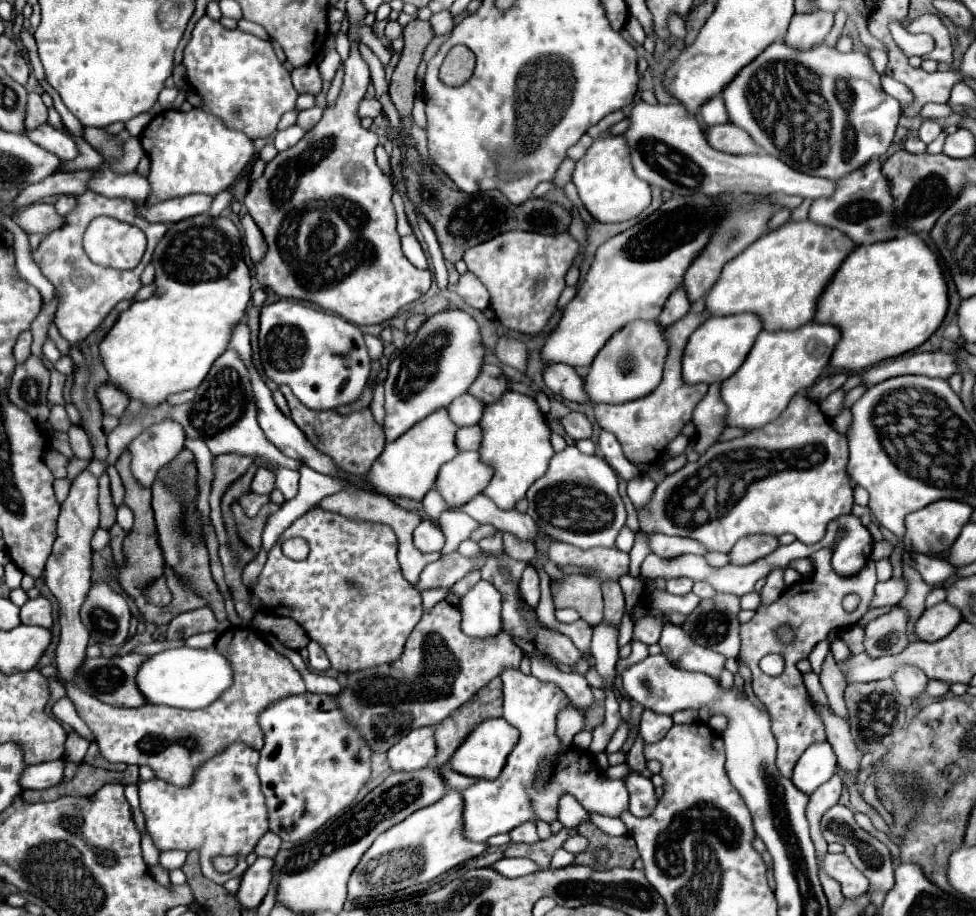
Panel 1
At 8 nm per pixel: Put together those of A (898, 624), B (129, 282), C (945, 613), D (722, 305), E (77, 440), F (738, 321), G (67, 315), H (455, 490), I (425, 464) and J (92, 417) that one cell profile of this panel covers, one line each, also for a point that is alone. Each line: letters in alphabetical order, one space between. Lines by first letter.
A
B G
C
D
E
F
H
I
J

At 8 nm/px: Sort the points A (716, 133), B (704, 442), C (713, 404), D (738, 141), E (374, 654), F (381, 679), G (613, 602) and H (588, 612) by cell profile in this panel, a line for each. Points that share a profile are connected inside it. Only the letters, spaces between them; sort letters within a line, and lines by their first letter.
A D
B C
E
F
G
H

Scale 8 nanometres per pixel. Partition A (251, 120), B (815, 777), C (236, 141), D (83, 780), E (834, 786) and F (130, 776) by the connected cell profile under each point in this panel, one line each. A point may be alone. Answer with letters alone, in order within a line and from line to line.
A
B
C
D F
E

